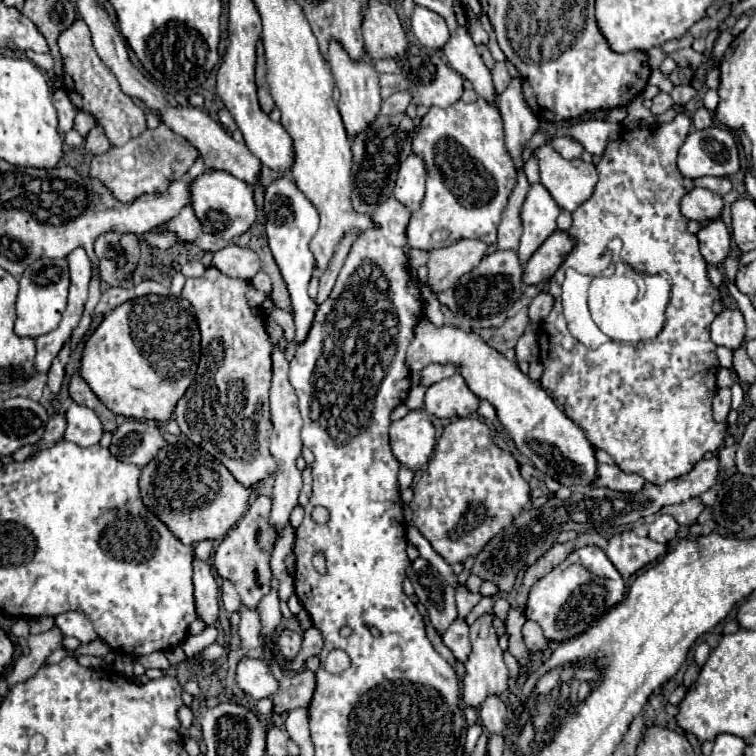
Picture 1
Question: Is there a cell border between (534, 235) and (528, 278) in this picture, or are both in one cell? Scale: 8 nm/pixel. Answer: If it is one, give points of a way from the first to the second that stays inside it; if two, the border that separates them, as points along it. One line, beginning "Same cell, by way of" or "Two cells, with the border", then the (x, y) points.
Two cells, with the border (523, 266), (527, 265), (527, 262), (539, 249), (539, 246), (555, 230), (558, 230)

